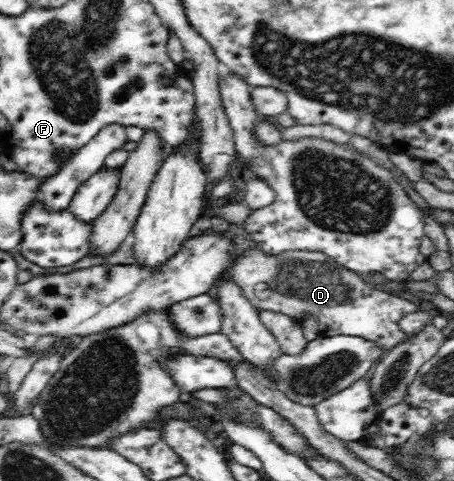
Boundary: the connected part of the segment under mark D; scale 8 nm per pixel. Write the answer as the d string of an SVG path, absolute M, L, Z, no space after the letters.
M253 246L233 260L229 272L258 312L279 312L300 323L305 316L313 316L319 322L320 335L359 336L375 341L387 352L408 340L409 336L399 329L399 320L420 307L414 298L393 296L387 289L375 287L367 277L347 270L321 252L287 250L278 256L269 256Z

